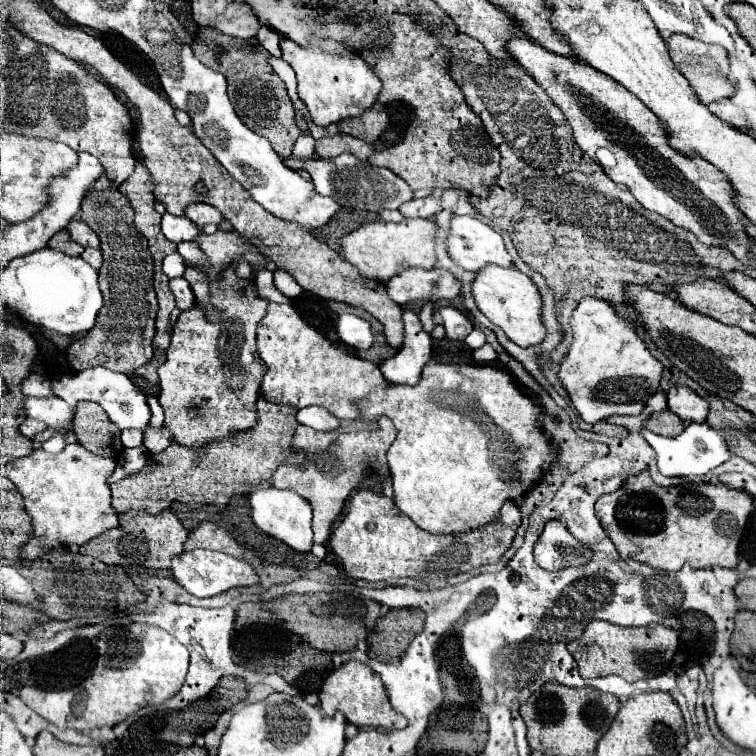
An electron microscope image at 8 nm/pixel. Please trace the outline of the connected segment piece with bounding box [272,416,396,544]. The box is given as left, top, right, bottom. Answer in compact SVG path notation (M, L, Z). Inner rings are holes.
M382 416L378 418L378 430L356 432L356 434L338 434L338 432L316 432L308 426L298 426L292 436L292 448L296 452L306 454L304 464L280 464L274 472L272 486L274 488L290 488L302 494L314 508L314 542L326 544L328 534L332 530L334 518L340 514L346 498L352 490L358 489L358 482L364 478L365 472L377 472L382 464L386 464L386 452L396 438L394 424ZM336 452L336 460L334 460Z

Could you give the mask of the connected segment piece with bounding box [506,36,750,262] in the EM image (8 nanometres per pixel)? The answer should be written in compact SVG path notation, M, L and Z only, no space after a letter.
M508 38L506 50L564 112L574 142L590 160L602 166L610 180L628 186L646 210L658 212L672 224L694 232L700 242L728 248L738 260L748 262L750 246L742 212L732 206L732 190L728 190L724 174L702 158L684 158L684 154L672 150L664 130L660 130L660 122L656 122L656 114L634 94L624 90L624 86L616 86L612 78L604 78L592 66L548 52L528 38Z

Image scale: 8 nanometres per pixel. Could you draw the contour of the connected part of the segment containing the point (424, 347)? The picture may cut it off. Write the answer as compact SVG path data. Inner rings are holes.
M404 310L402 318L404 318L404 344L392 358L382 362L380 370L388 384L416 386L420 380L422 368L430 360L432 338L420 326L420 320L414 312Z

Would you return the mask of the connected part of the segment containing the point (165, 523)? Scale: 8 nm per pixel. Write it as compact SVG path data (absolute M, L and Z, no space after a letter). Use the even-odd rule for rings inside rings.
M130 510L118 516L120 524L112 530L102 532L98 538L92 538L84 546L80 546L80 554L88 554L98 558L100 562L106 564L116 564L116 566L142 566L142 568L152 568L152 570L162 570L170 568L170 558L172 554L182 552L182 544L186 542L186 528L182 522L176 518L172 510L162 510L160 514L150 514L144 510Z

